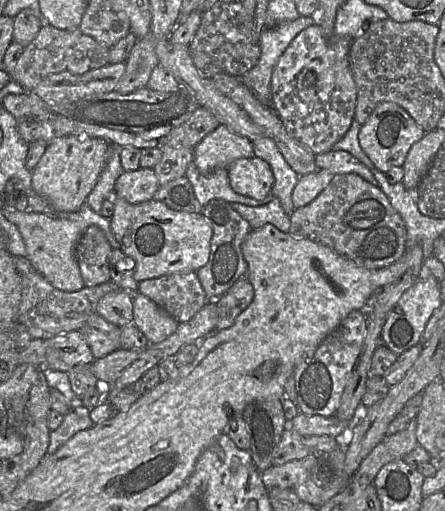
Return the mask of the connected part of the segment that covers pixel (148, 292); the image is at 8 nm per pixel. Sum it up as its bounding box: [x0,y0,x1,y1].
[138,272,207,323]

